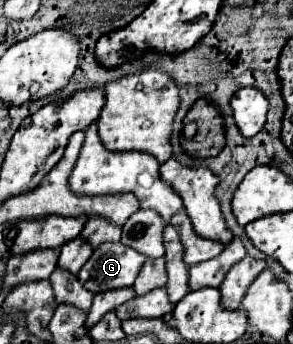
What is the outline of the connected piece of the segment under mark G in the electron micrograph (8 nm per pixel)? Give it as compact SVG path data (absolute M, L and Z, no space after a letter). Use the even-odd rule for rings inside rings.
M104 243L78 273L78 281L92 293L132 287L146 257L122 243Z

